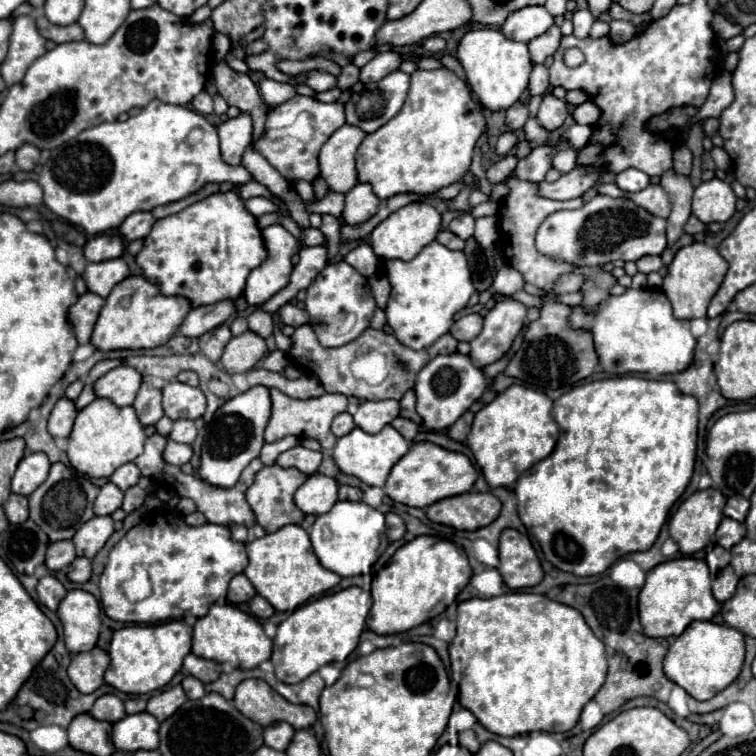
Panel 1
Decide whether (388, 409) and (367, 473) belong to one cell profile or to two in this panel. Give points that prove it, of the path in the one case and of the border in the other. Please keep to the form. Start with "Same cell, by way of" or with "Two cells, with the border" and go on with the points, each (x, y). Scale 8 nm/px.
Two cells, with the border (357, 426), (360, 429), (362, 429), (362, 431), (371, 434), (376, 434), (377, 432), (380, 432), (386, 425), (390, 424)

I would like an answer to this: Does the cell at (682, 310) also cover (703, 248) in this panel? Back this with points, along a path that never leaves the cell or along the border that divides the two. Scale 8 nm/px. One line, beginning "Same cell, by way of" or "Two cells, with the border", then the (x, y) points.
Same cell, by way of (689, 279)

